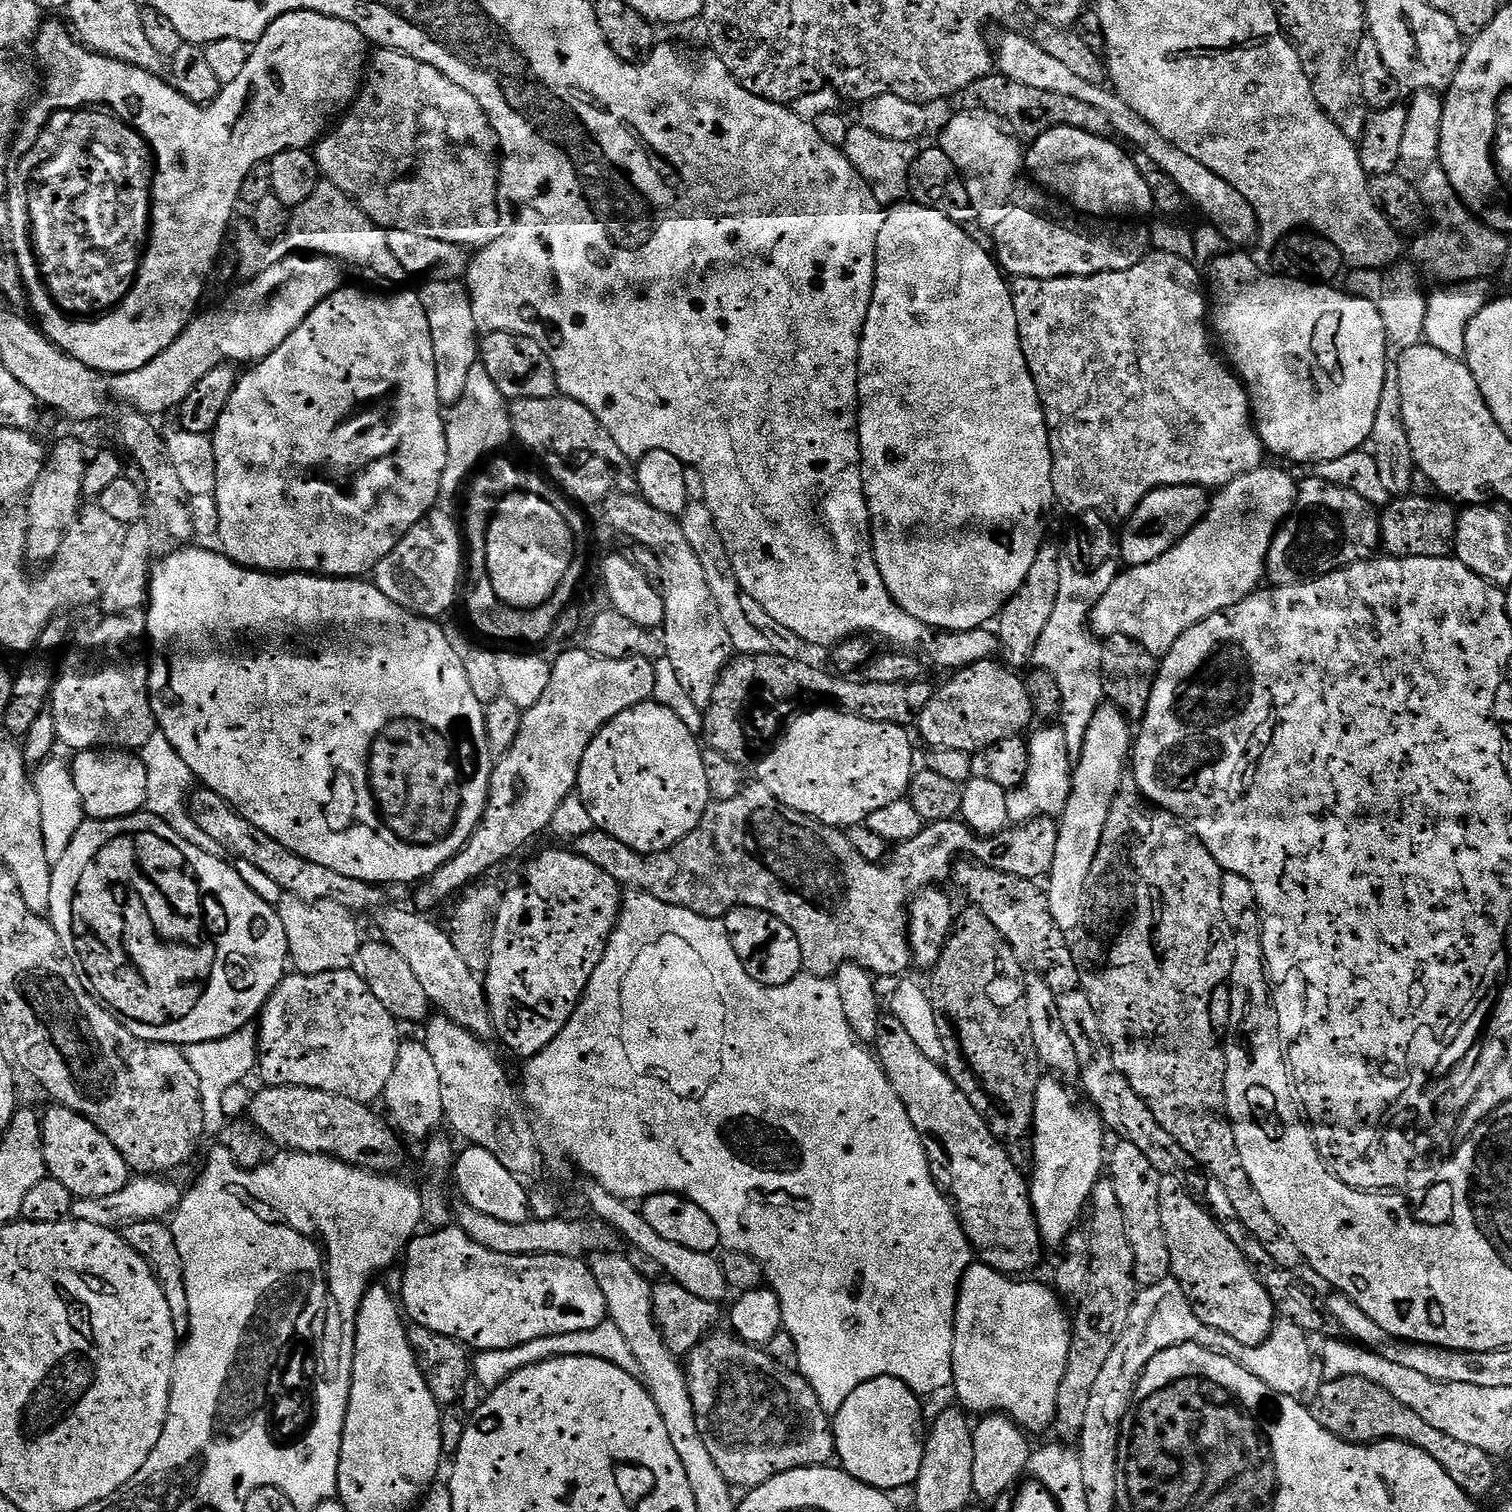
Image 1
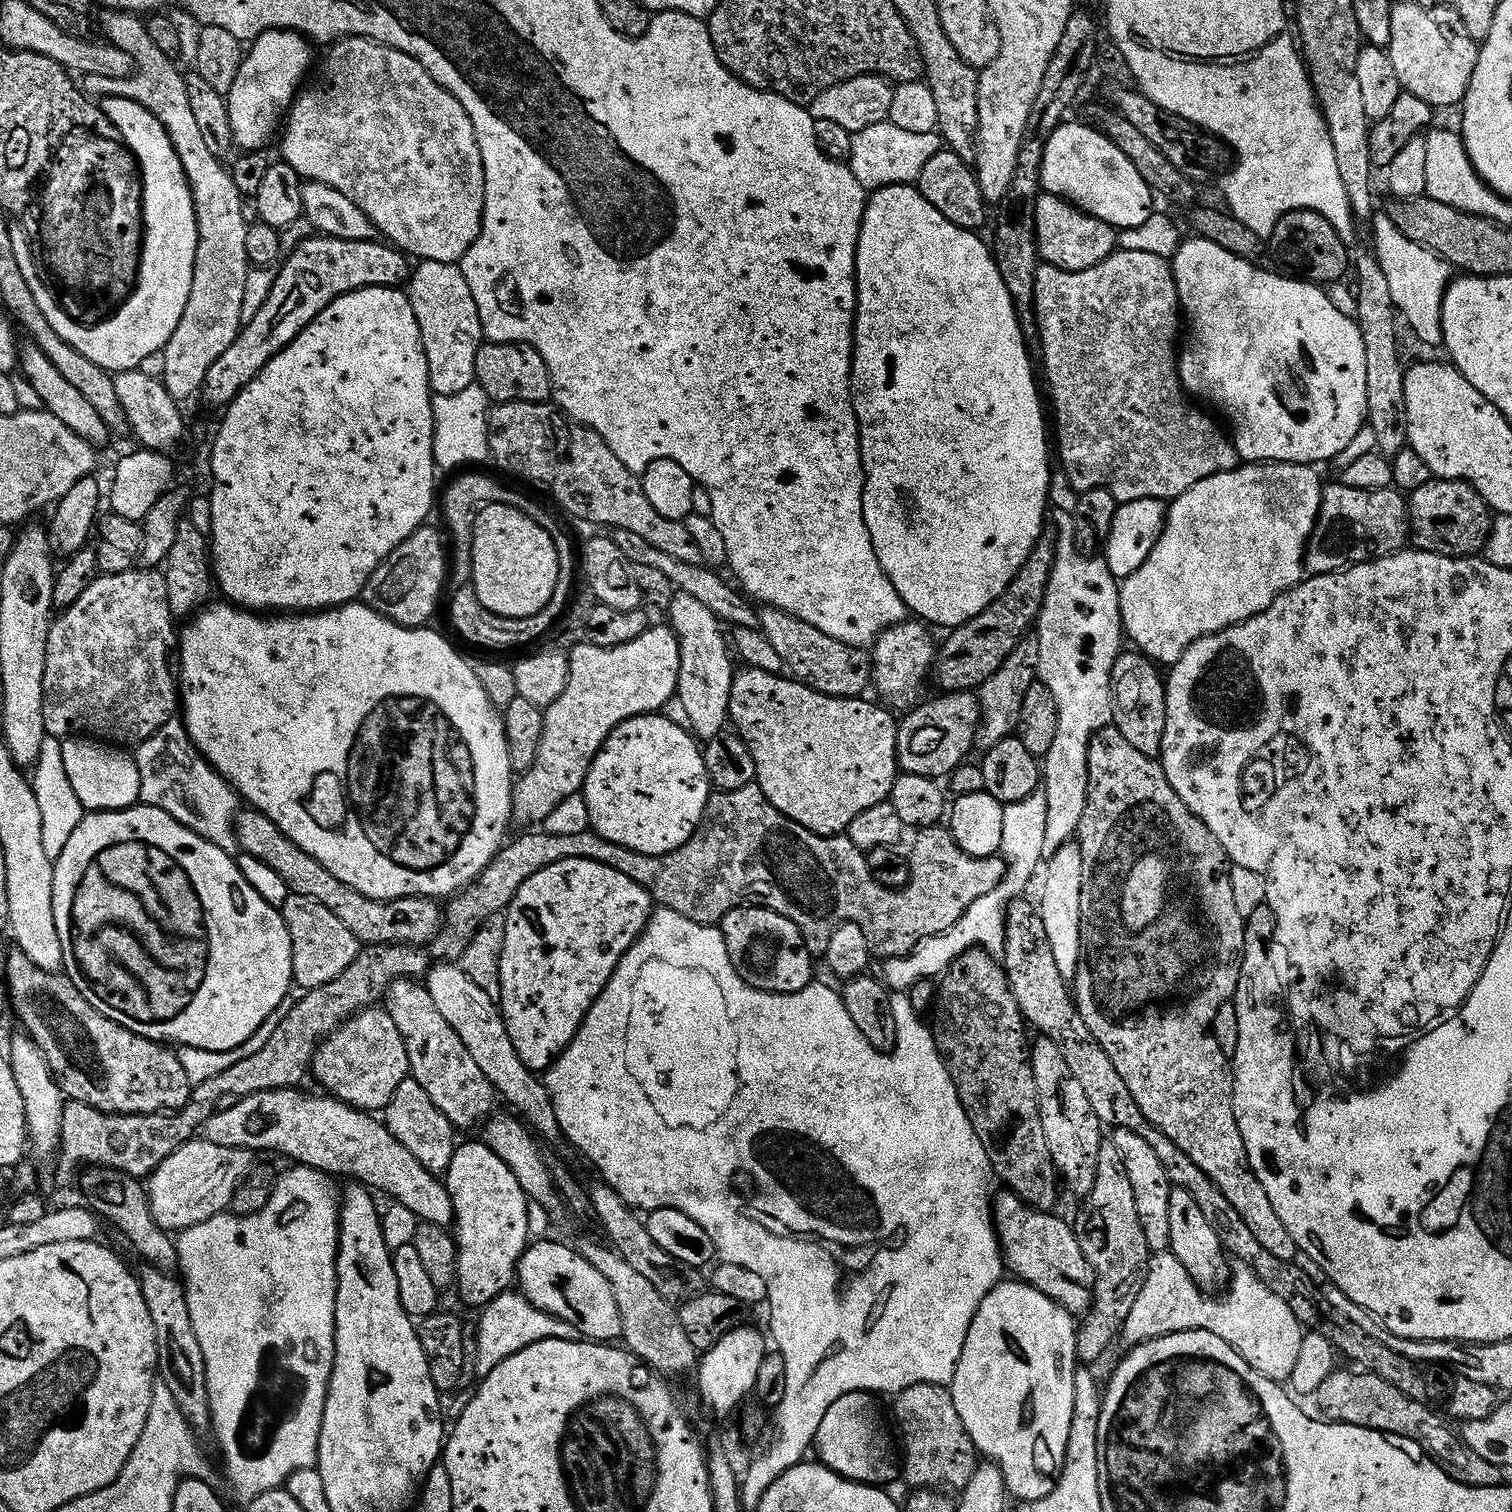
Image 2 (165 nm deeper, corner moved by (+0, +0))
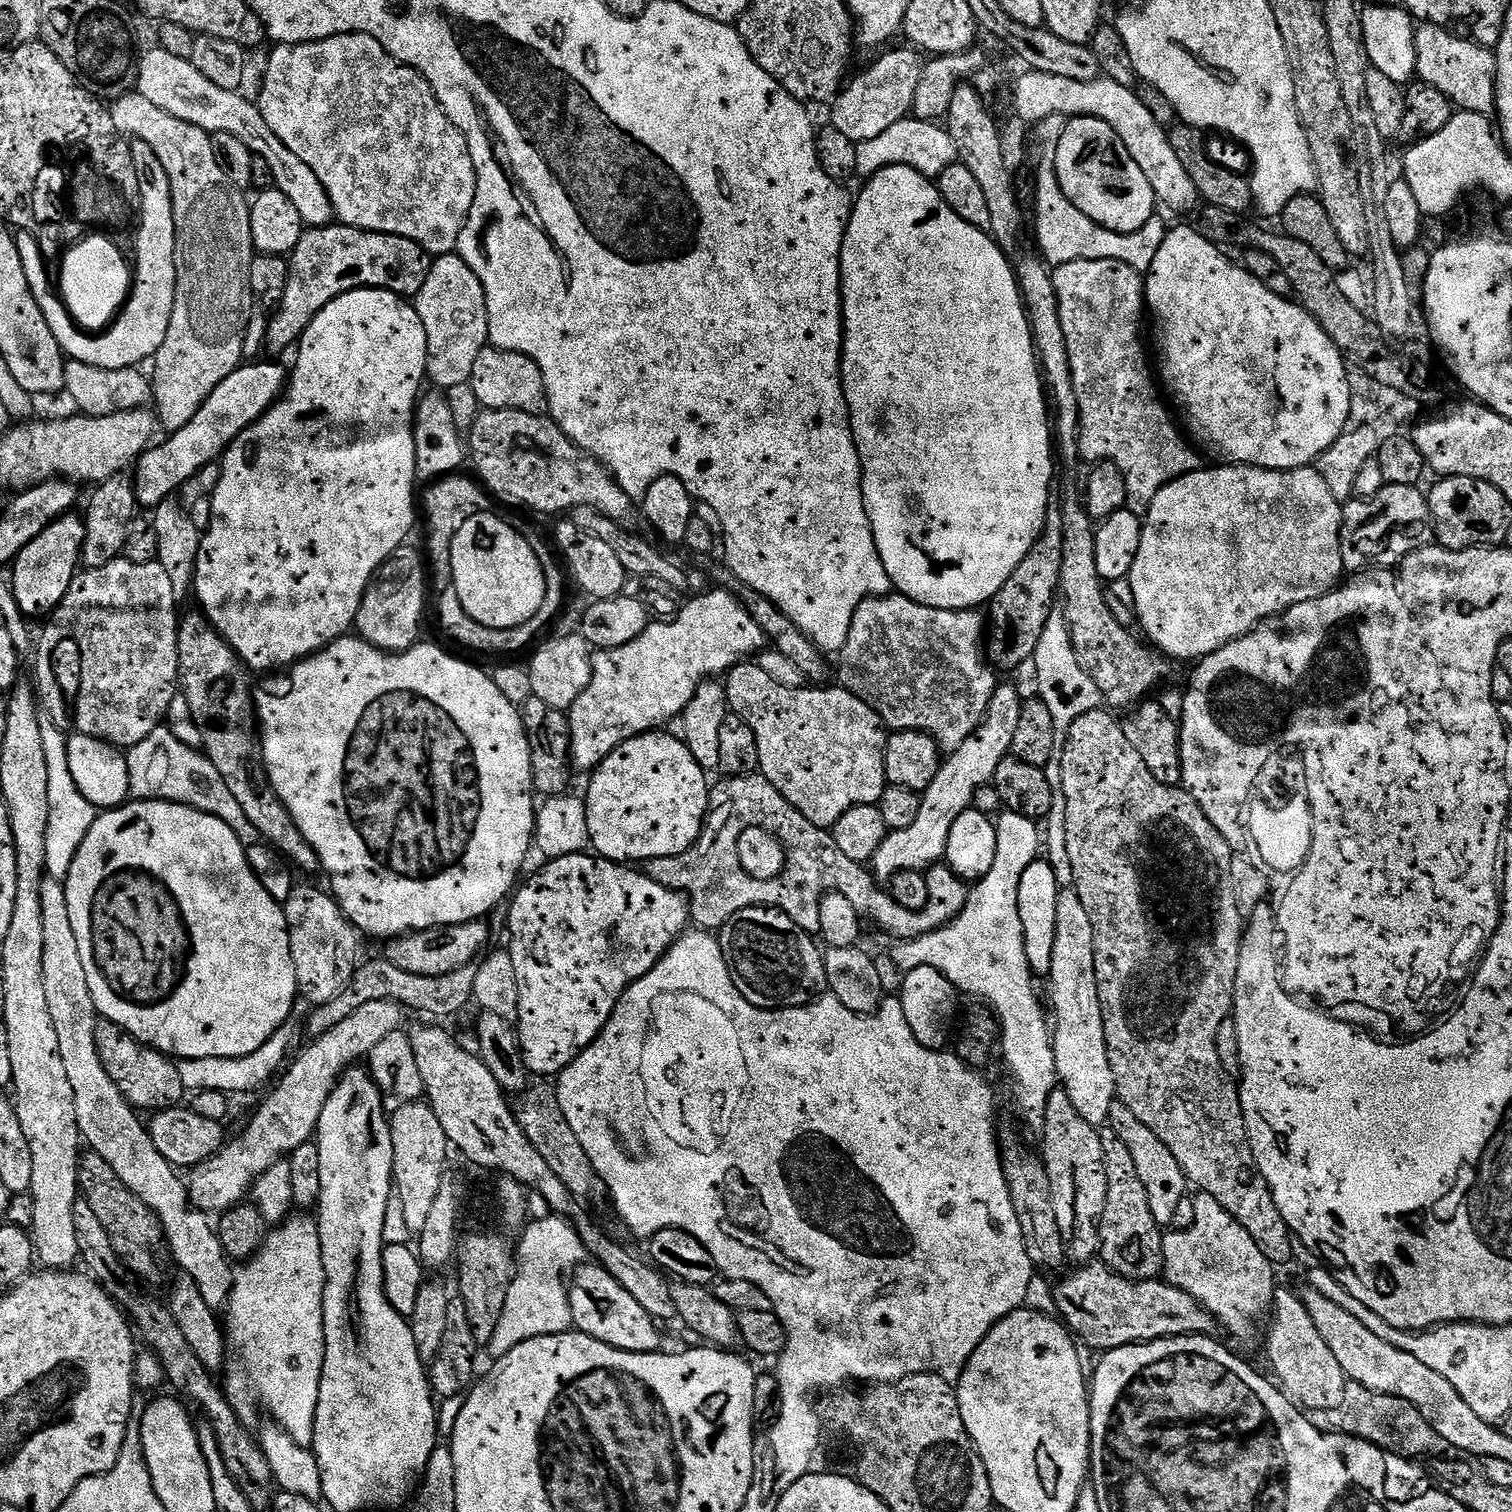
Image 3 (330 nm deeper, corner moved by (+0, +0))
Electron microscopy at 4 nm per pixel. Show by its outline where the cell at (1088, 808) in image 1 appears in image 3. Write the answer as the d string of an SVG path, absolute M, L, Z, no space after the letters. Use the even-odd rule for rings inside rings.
M1062 890L1058 894L1056 960L1052 963L1050 983L1050 1012L1054 1017L1052 1049L1059 1083L1070 1102L1074 1102L1074 1110L1078 1110L1086 1122L1093 1126L1107 1125L1110 1106L1117 1103L1118 1097L1114 1070L1110 1070L1102 1006L1098 1002L1098 982L1094 974L1094 930L1090 926L1090 918L1086 918L1082 898L1078 898L1074 890Z

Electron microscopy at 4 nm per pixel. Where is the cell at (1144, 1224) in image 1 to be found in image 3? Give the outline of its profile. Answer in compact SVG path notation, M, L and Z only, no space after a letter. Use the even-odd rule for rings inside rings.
M1119 1102L1110 1106L1108 1124L1126 1142L1126 1150L1130 1150L1130 1155L1134 1161L1134 1167L1138 1169L1138 1178L1142 1186L1146 1186L1146 1198L1150 1198L1150 1214L1154 1214L1154 1222L1161 1226L1171 1226L1174 1222L1174 1214L1178 1211L1178 1205L1189 1195L1190 1185L1184 1176L1182 1166L1178 1166L1178 1161L1174 1154L1162 1143L1162 1138L1154 1134L1154 1130L1149 1130L1141 1120L1130 1111L1130 1106Z

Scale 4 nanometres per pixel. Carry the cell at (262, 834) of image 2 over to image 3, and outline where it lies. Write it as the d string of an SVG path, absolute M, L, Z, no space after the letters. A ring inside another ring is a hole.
M478 919L465 924L447 924L417 932L406 932L403 936L387 941L386 959L394 966L398 966L398 970L406 970L406 974L450 974L450 970L458 970L473 963L485 951L484 943L488 940L488 930L484 923L483 919Z

